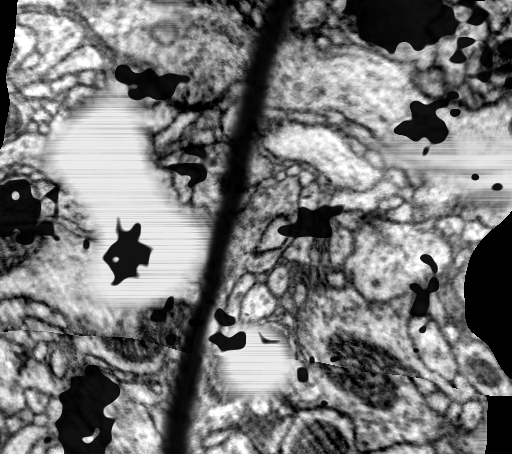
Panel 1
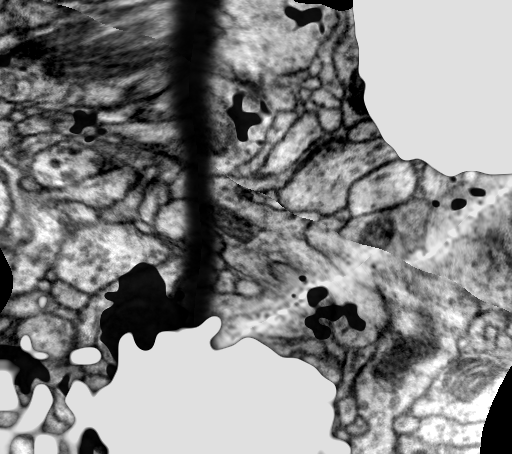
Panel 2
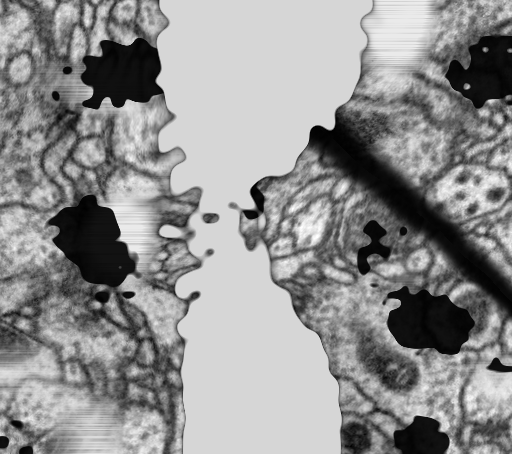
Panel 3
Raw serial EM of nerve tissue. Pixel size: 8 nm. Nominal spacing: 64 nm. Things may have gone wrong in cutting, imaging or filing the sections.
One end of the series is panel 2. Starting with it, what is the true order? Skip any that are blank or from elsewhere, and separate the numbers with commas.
2, 1, 3

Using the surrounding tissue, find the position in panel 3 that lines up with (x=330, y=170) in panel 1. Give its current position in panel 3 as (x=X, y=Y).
(x=159, y=294)

